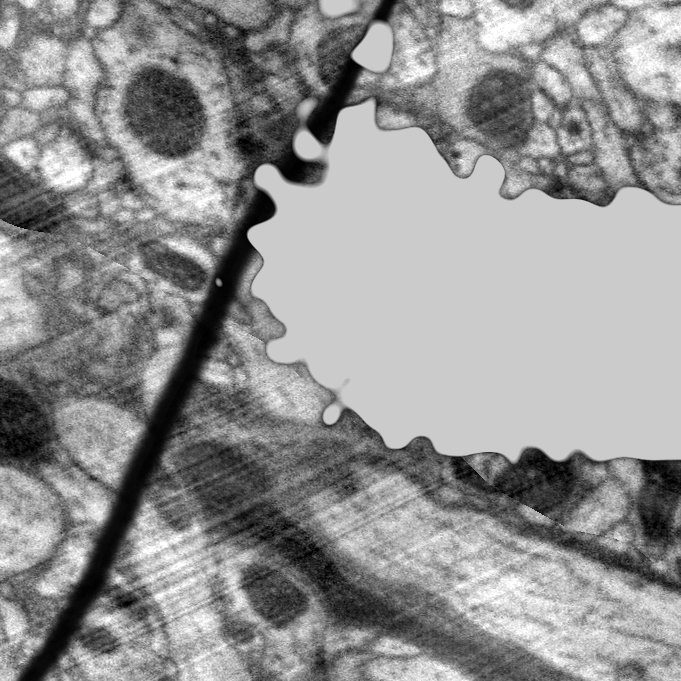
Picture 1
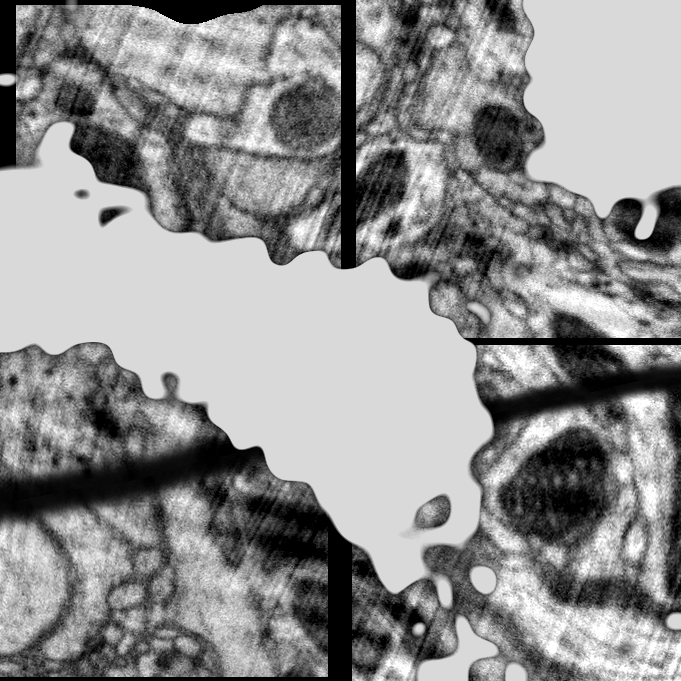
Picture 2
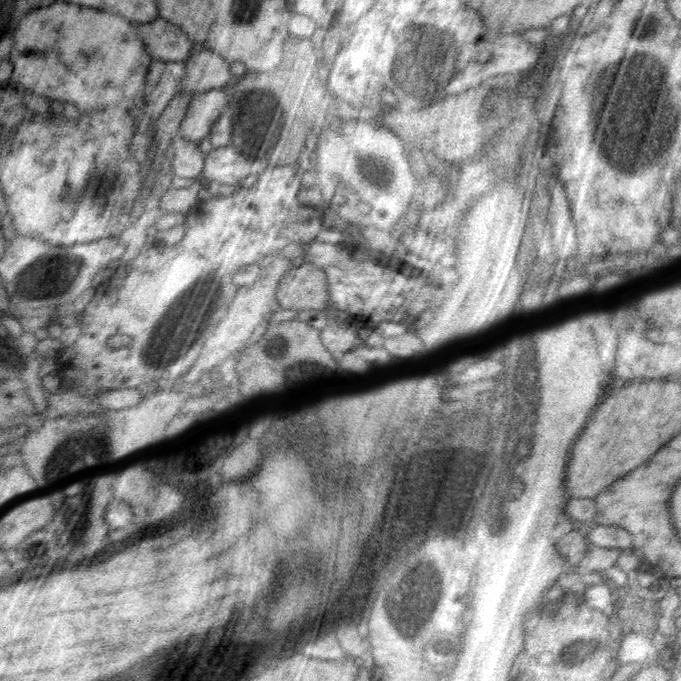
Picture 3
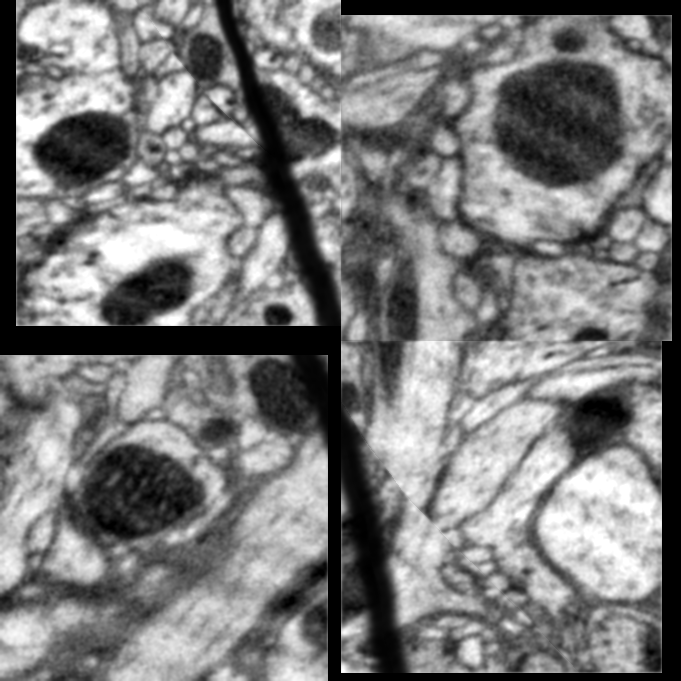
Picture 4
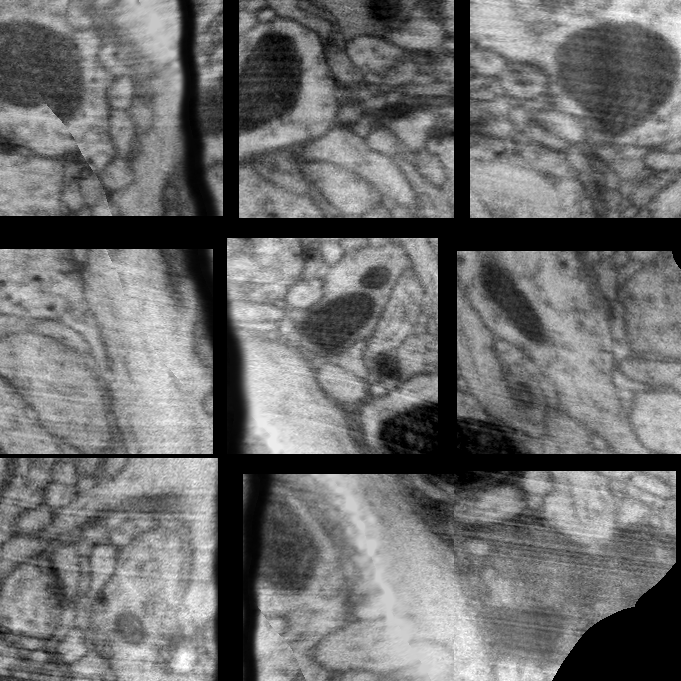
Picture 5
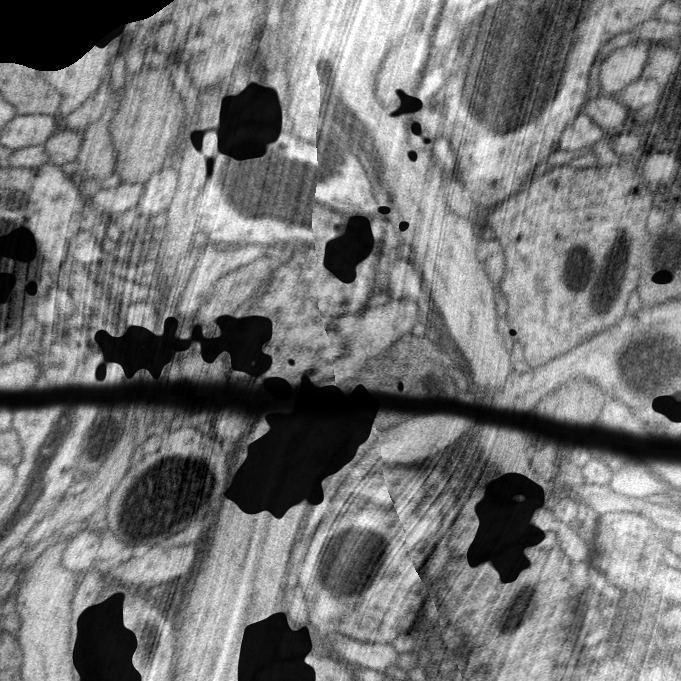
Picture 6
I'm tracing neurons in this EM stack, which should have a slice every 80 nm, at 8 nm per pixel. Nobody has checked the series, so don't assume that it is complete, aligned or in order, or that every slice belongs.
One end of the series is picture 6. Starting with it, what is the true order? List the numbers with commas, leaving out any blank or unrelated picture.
6, 5, 4, 2, 3, 1

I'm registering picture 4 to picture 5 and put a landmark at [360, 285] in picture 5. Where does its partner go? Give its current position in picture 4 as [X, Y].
[293, 318]

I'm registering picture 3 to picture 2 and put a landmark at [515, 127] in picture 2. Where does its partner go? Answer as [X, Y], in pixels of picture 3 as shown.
[242, 106]

